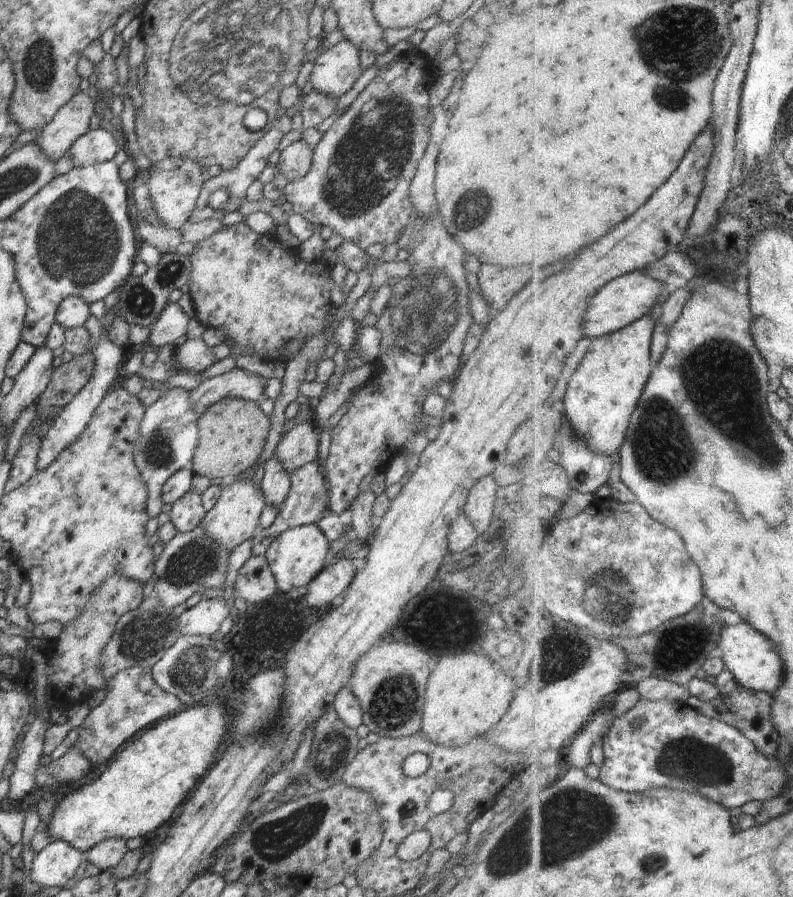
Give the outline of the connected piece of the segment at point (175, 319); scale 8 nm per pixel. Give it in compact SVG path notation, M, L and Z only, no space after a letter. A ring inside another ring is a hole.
M170 302L150 328L151 332L146 342L147 348L157 351L166 344L174 346L178 338L186 335L189 319L177 304Z

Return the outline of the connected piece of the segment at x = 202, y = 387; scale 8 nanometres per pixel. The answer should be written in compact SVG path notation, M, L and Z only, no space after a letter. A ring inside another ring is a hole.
M236 368L230 373L208 377L192 391L190 400L198 414L202 415L211 405L227 397L258 403L265 394L265 378Z

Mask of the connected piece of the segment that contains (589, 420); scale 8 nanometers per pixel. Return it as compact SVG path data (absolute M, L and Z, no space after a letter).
M648 314L615 334L594 340L573 376L565 381L566 416L595 452L614 456L627 442L636 408L655 375L652 358L657 324Z

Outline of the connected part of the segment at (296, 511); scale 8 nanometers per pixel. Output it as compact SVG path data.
M319 461L309 463L289 476L291 488L284 503L279 506L279 516L272 526L264 530L259 529L252 539L252 555L264 555L267 552L268 546L286 530L310 525L319 522L328 511L329 496L327 494L326 479L324 471Z

